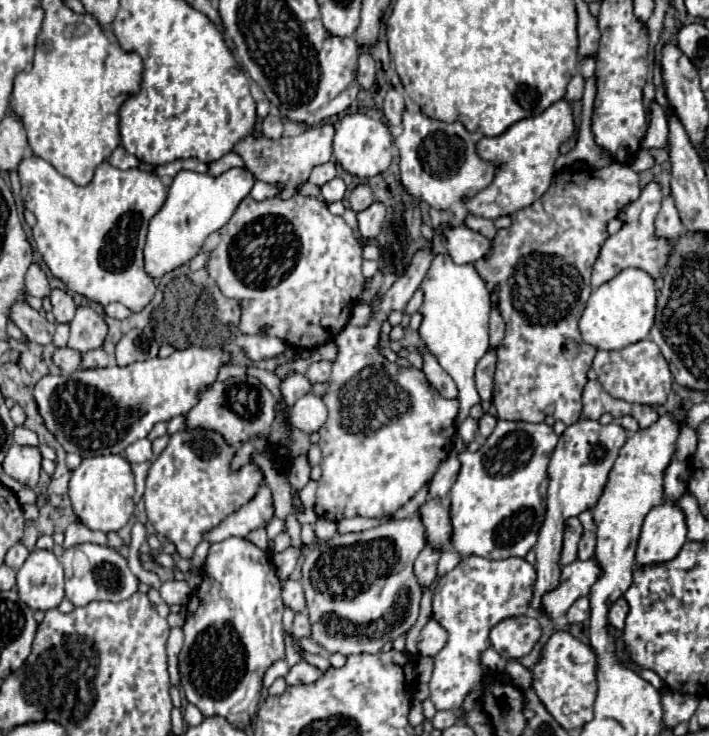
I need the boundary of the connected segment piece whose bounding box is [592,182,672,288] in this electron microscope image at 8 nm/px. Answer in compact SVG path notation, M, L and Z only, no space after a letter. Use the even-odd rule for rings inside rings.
M650 182L638 200L630 202L622 212L620 218L624 220L624 226L620 228L620 232L612 234L604 246L602 252L594 264L592 270L592 288L598 288L600 284L612 280L614 276L618 276L624 268L644 268L646 272L650 272L654 278L658 278L662 264L668 260L668 254L672 250L672 244L660 238L654 238L654 218L660 210L660 202L662 202L662 192L658 188L658 184Z

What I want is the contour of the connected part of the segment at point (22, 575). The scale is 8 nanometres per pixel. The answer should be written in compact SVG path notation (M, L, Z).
M34 550L16 574L18 592L32 610L58 608L64 600L64 570L50 550Z

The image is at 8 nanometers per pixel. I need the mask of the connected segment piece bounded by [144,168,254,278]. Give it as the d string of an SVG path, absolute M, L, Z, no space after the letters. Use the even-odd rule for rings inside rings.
M230 168L220 178L212 178L210 174L196 174L190 170L178 172L170 184L162 210L150 220L144 246L146 272L152 278L160 278L192 260L200 252L208 234L220 230L230 220L236 206L252 190L252 184L254 176L246 168Z

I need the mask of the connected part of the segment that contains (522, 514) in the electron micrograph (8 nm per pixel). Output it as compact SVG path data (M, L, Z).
M498 420L494 432L480 446L478 452L462 452L460 464L462 470L458 474L456 484L450 490L450 512L452 512L452 544L462 556L482 556L482 558L510 558L510 556L526 556L526 552L536 544L538 530L542 526L546 514L546 488L550 484L548 462L550 454L558 444L558 436L552 426L538 422L506 422Z

